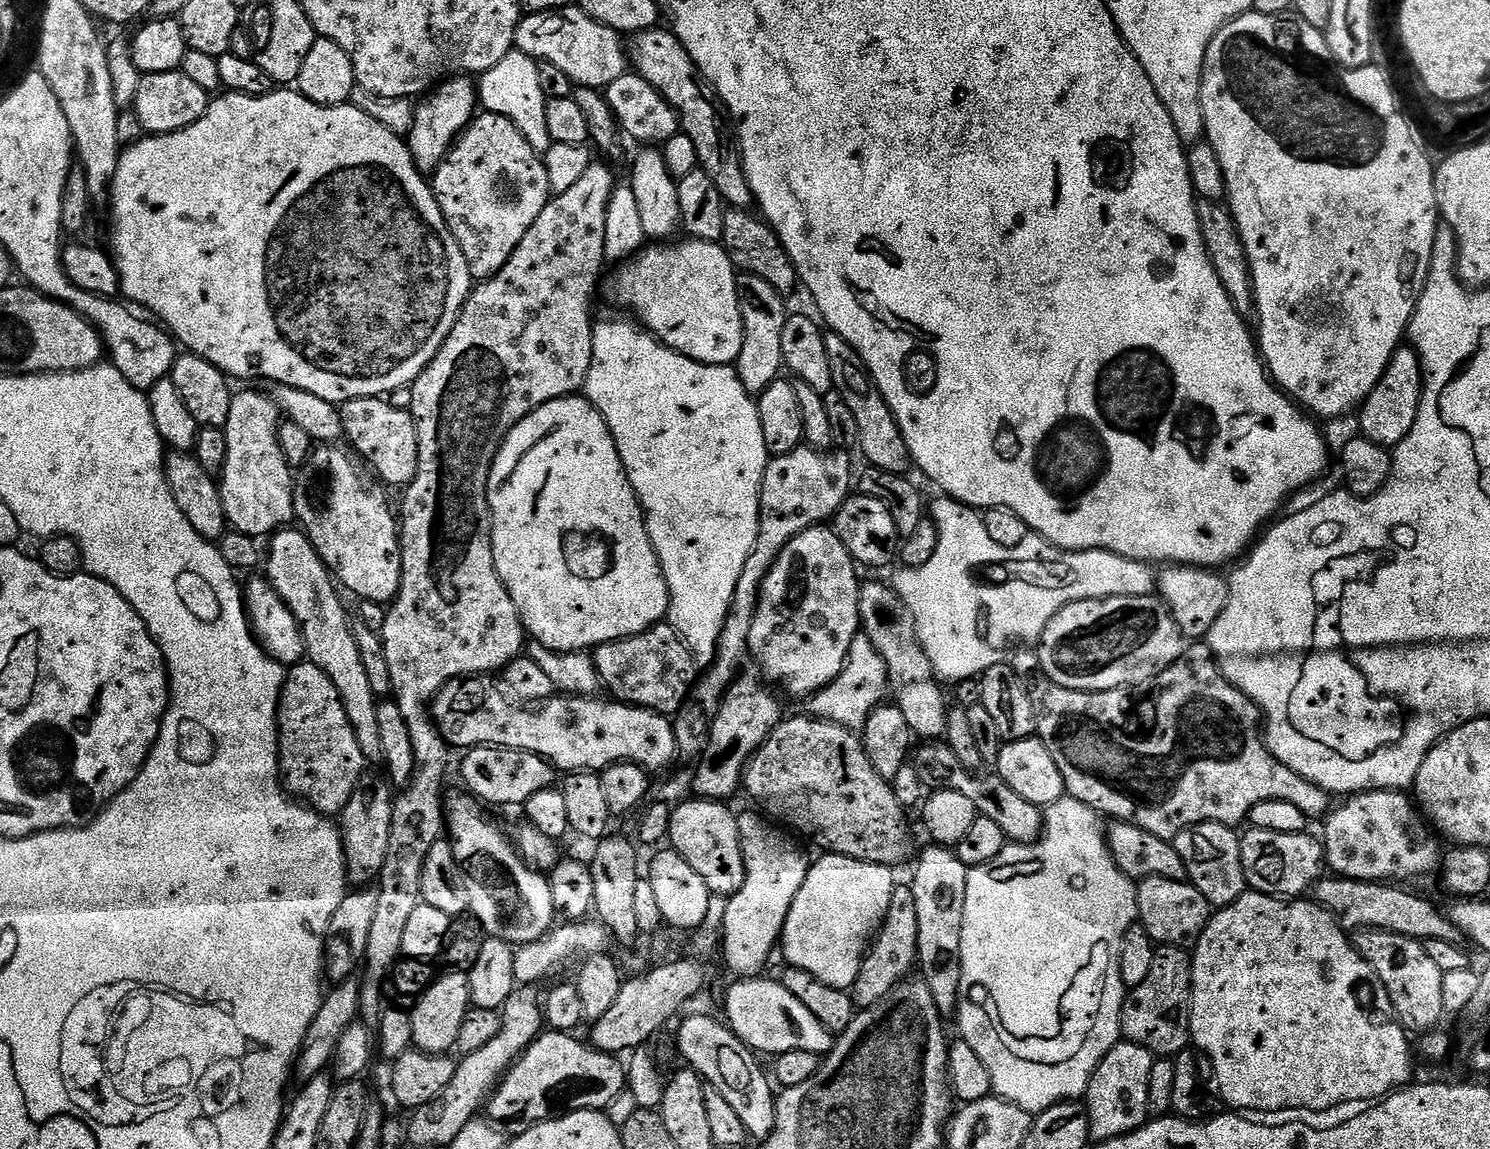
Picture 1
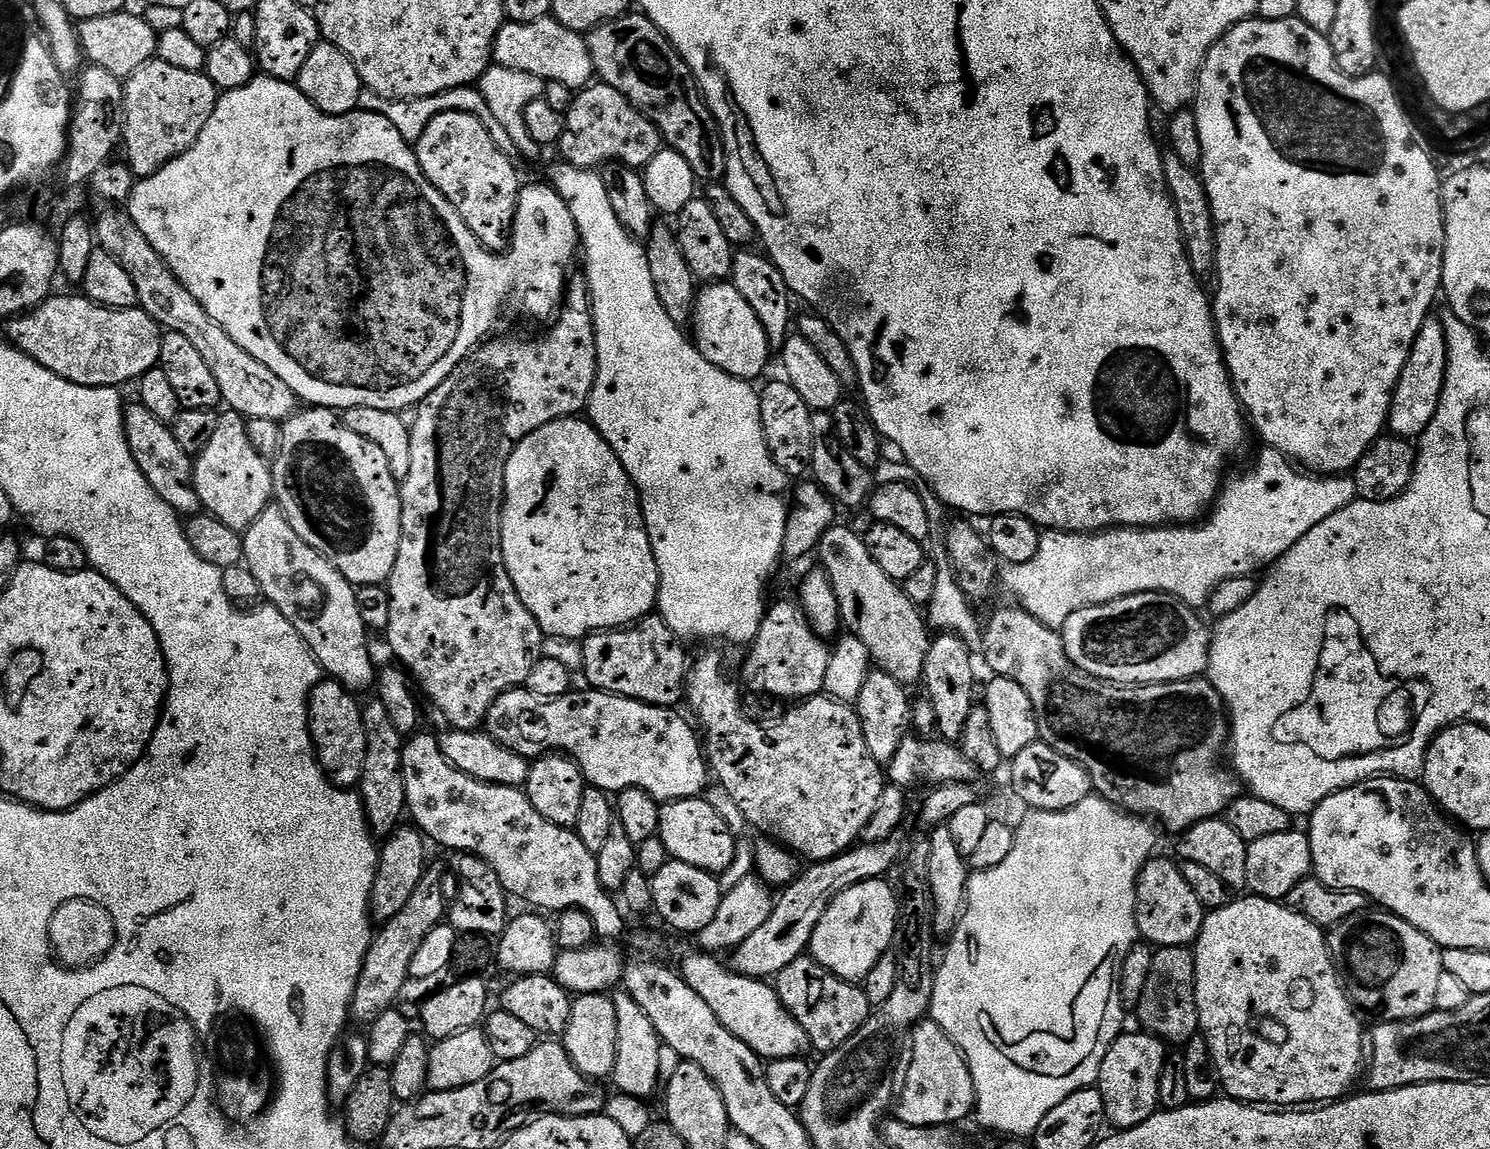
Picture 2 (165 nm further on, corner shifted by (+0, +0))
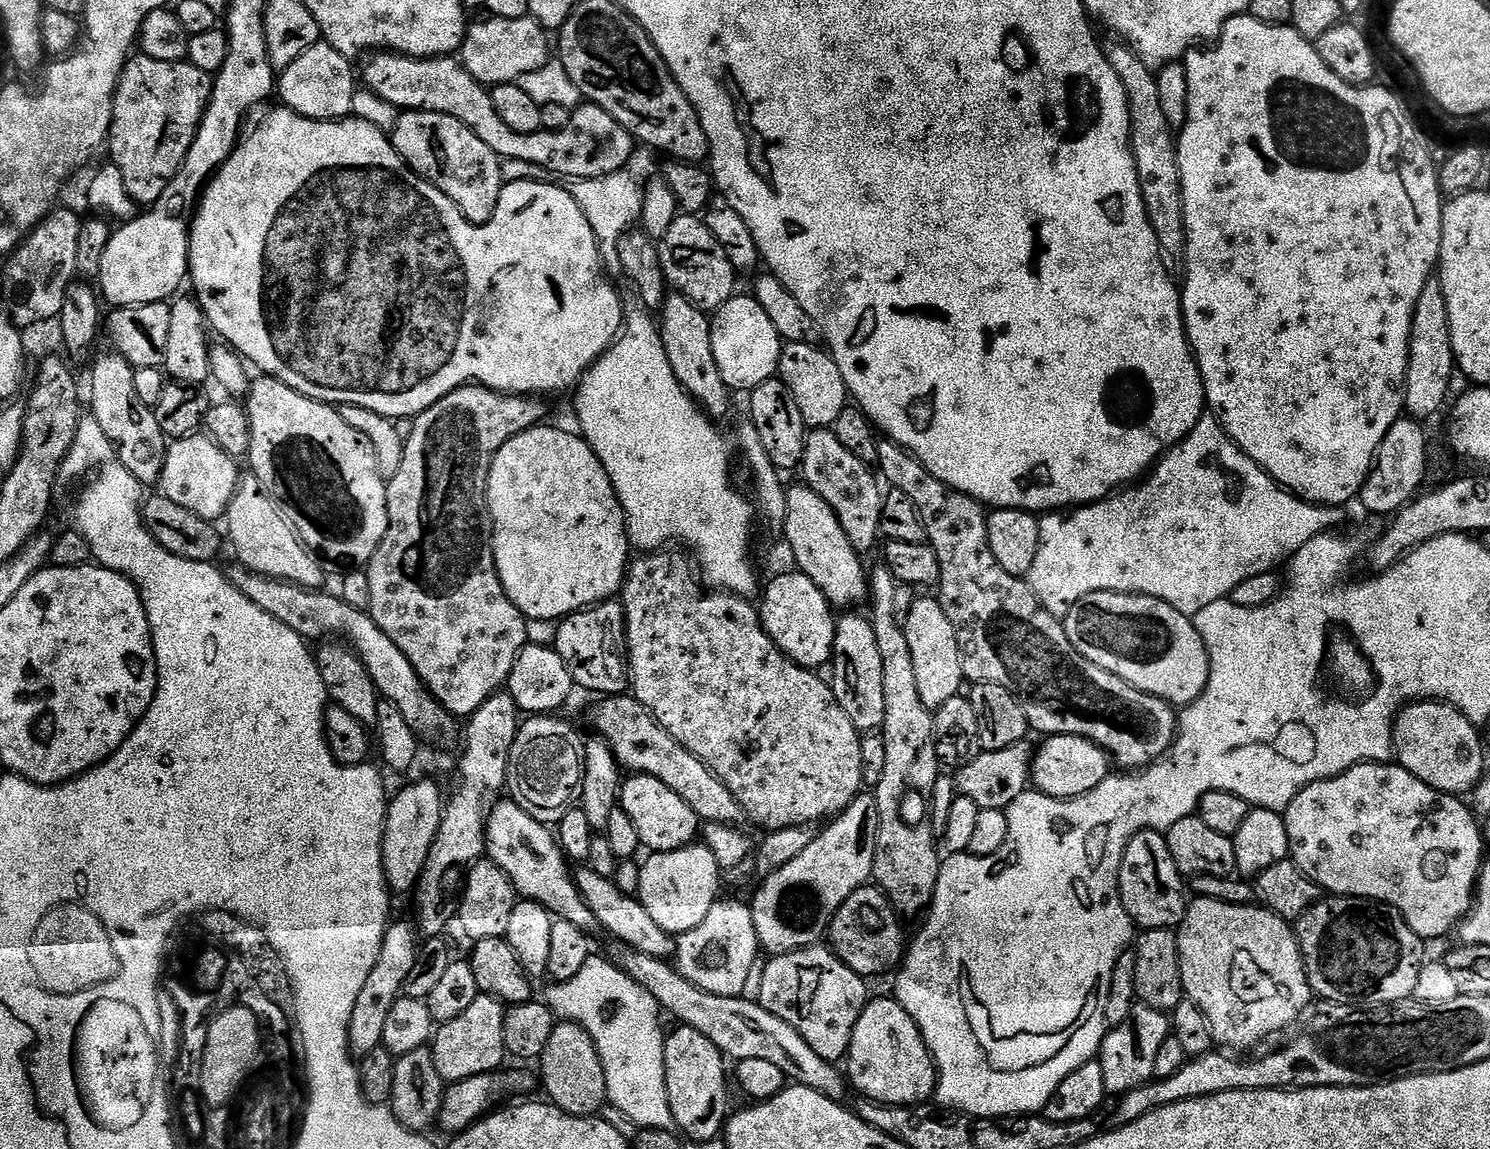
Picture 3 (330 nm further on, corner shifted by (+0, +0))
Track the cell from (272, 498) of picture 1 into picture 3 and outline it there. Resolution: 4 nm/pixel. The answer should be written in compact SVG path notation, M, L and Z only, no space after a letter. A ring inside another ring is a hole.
M207 435L187 436L168 444L158 488L163 496L170 498L170 502L178 502L178 506L194 510L198 518L216 522L219 516L221 519L227 513L228 504L238 487L236 464L237 461L227 456Z

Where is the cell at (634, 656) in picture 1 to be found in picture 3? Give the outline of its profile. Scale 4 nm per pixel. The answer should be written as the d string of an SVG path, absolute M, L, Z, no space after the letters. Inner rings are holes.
M619 599L603 600L591 608L571 612L556 625L556 653L566 662L577 689L604 692L605 697L619 696L630 688L628 675L628 635L624 629L624 606Z

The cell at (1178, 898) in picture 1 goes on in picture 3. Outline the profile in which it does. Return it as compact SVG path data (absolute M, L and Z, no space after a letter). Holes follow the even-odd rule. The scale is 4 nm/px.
M1139 832L1130 838L1120 867L1120 897L1126 914L1137 929L1175 929L1184 921L1186 911L1186 880L1181 876L1174 858L1170 858L1168 837L1162 832Z

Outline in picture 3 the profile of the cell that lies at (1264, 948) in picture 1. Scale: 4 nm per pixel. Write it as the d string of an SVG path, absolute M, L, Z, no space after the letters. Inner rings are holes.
M1196 898L1193 901L1193 904L1191 901L1187 905L1184 921L1178 925L1176 945L1180 951L1185 997L1194 1001L1198 1010L1206 1014L1206 1022L1210 1022L1212 1027L1213 1041L1220 1046L1233 1044L1236 1048L1252 1050L1264 1042L1259 1040L1283 1028L1291 1029L1314 1000L1293 925L1266 906L1256 908L1252 904L1227 904L1207 898Z

